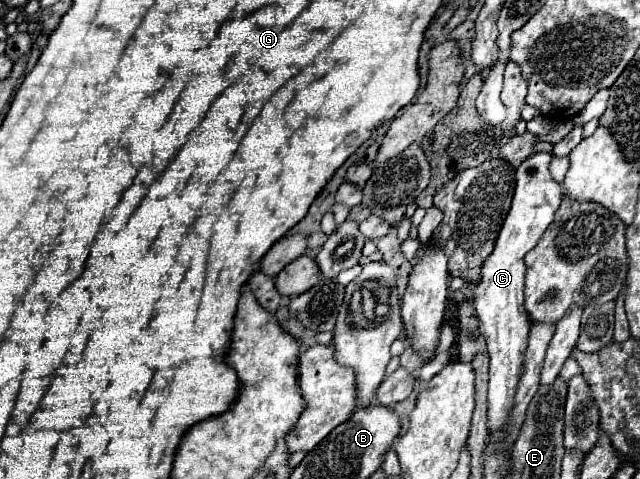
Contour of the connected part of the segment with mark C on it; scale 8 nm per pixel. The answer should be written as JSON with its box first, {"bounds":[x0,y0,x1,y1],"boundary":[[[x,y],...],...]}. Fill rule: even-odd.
{"bounds":[474,153,562,437],"boundary":[[[534,153],[516,169],[516,189],[508,217],[500,229],[494,251],[482,267],[482,281],[474,289],[474,307],[480,319],[480,331],[486,335],[490,355],[490,385],[488,385],[488,427],[502,437],[506,417],[512,407],[512,399],[518,385],[518,373],[522,369],[522,353],[526,351],[526,339],[530,331],[530,317],[524,309],[524,255],[536,245],[548,225],[554,221],[554,213],[562,201],[562,187],[548,171],[552,155]]]}

